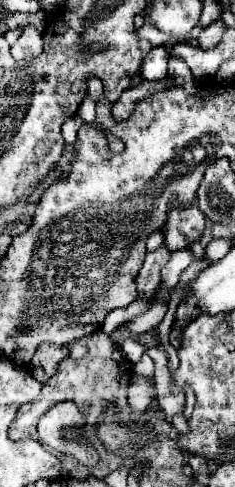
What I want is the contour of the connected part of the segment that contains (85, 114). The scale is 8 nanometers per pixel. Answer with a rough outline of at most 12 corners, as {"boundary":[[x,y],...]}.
{"boundary":[[87,95],[77,115],[90,127],[102,129],[96,123],[95,103]]}

